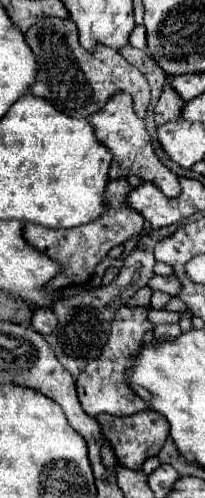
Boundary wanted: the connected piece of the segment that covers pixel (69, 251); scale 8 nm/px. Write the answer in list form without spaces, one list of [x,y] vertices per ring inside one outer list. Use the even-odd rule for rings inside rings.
[[[125,177],[121,179],[113,179],[109,185],[107,185],[107,201],[109,201],[109,207],[107,211],[93,223],[87,223],[83,227],[73,227],[73,229],[47,229],[47,227],[41,227],[41,225],[35,225],[35,223],[27,223],[25,229],[23,229],[23,235],[27,239],[29,245],[33,245],[35,249],[43,251],[45,255],[49,255],[51,259],[55,259],[57,263],[63,265],[61,273],[49,283],[51,291],[57,291],[57,289],[63,289],[63,287],[69,287],[69,285],[85,285],[93,273],[95,273],[95,267],[97,263],[117,245],[123,245],[125,241],[129,241],[133,235],[141,233],[143,231],[143,215],[139,215],[133,207],[127,205],[127,195],[131,191],[131,185],[127,183]]]

